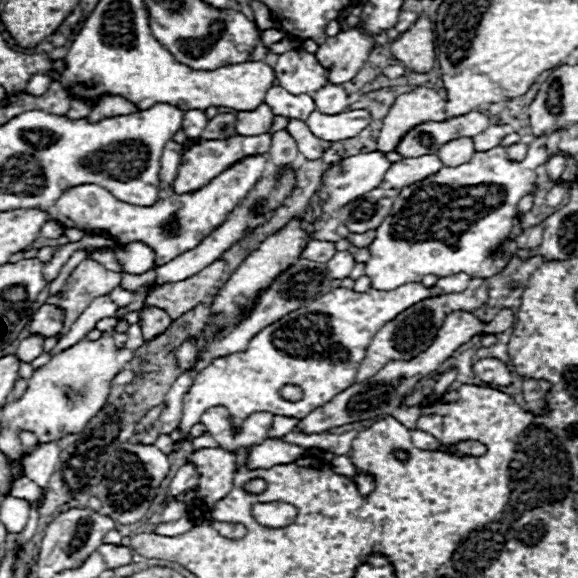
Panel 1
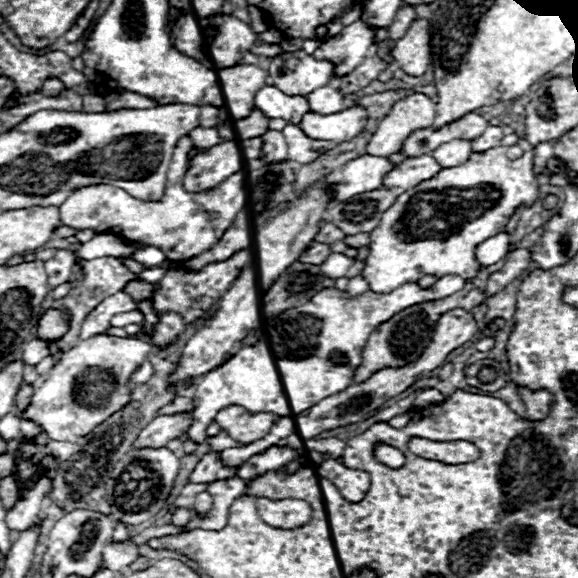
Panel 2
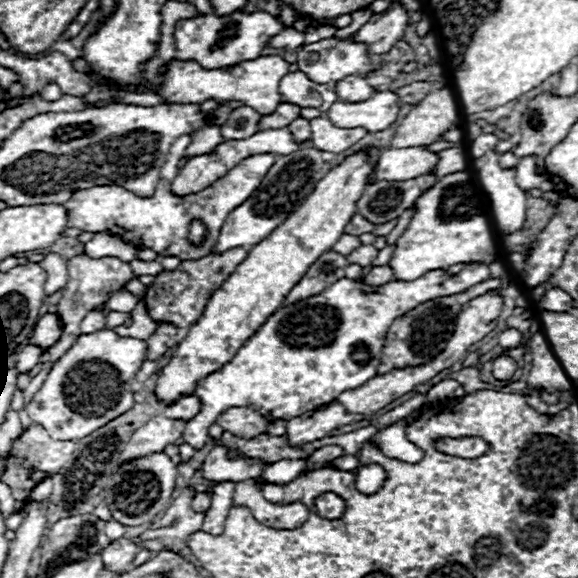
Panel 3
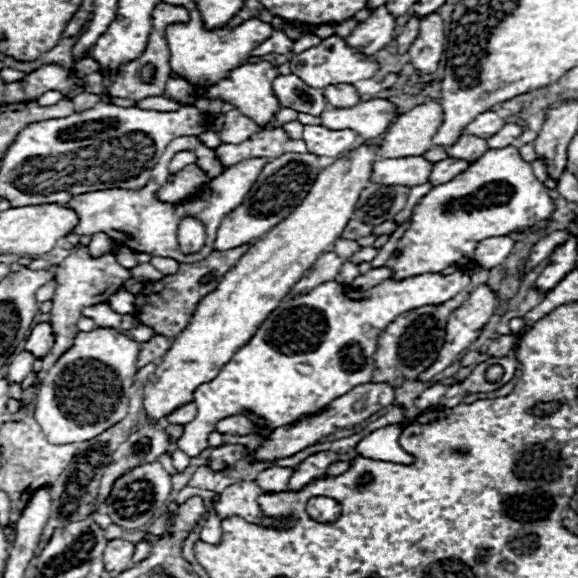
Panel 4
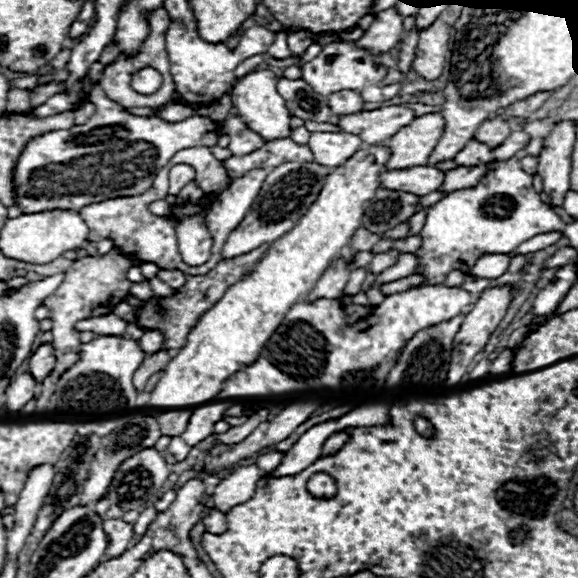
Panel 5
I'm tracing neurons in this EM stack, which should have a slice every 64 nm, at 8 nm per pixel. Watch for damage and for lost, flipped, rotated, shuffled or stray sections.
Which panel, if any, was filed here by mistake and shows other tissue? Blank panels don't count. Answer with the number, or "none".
none

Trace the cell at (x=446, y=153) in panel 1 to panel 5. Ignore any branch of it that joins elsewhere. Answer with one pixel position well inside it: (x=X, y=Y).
(x=475, y=154)

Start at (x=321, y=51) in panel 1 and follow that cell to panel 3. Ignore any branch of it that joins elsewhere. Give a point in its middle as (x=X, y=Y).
(x=386, y=29)

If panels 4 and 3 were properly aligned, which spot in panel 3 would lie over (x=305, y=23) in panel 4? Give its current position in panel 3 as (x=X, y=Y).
(x=322, y=14)

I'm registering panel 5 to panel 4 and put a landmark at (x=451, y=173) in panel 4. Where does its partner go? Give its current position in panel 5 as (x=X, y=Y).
(x=452, y=183)

